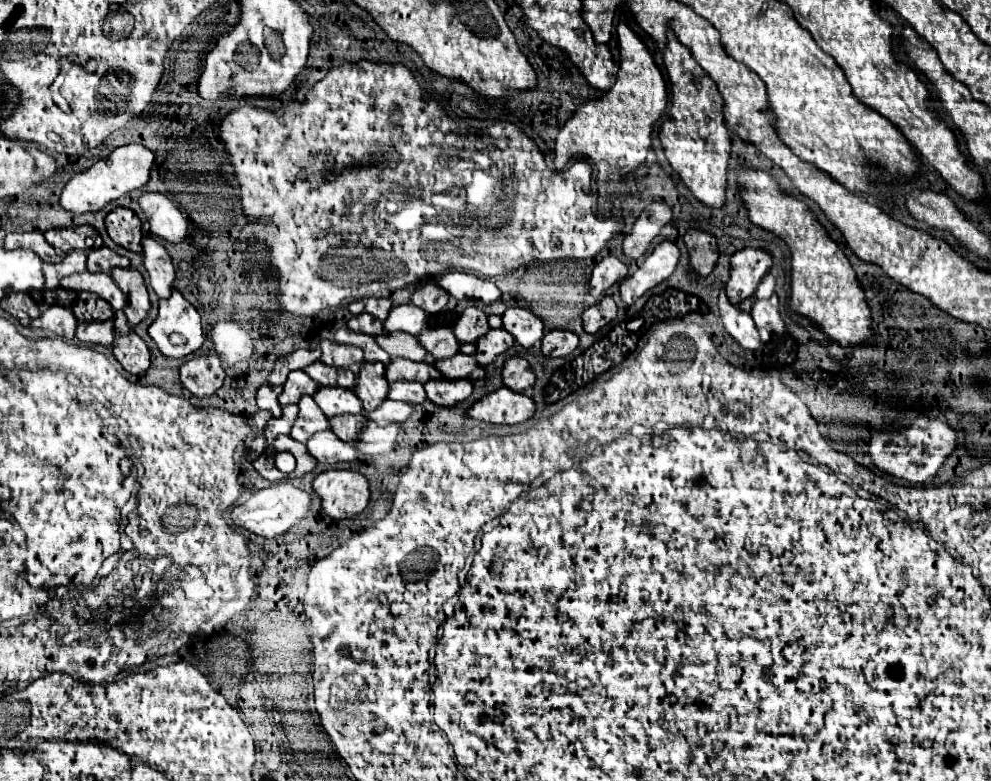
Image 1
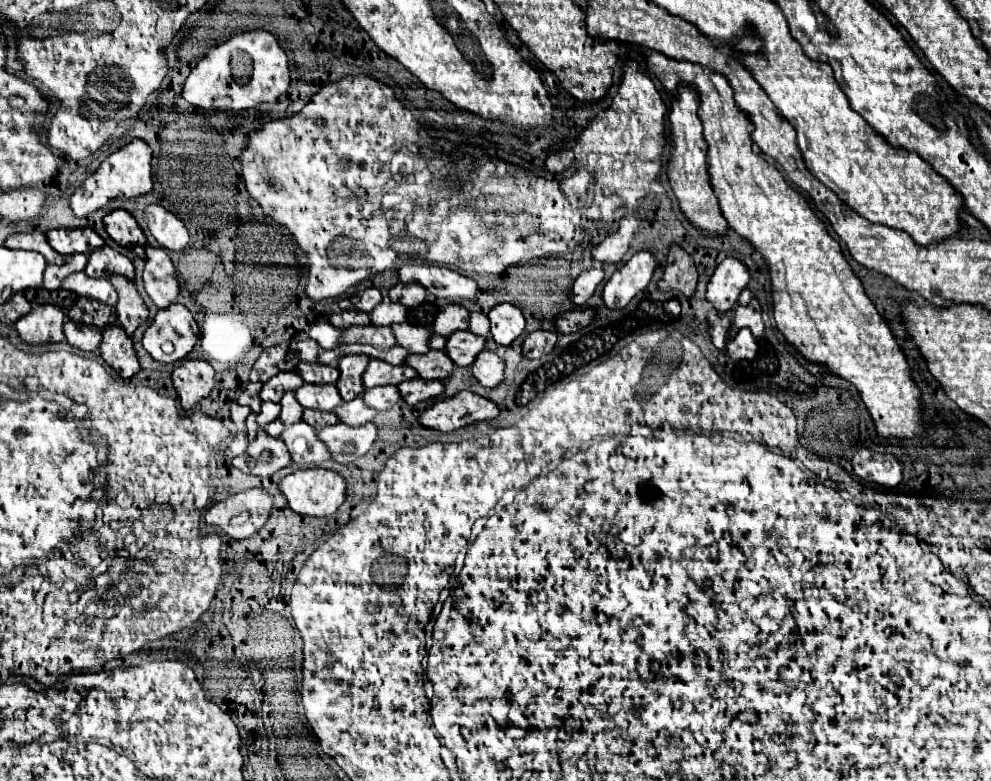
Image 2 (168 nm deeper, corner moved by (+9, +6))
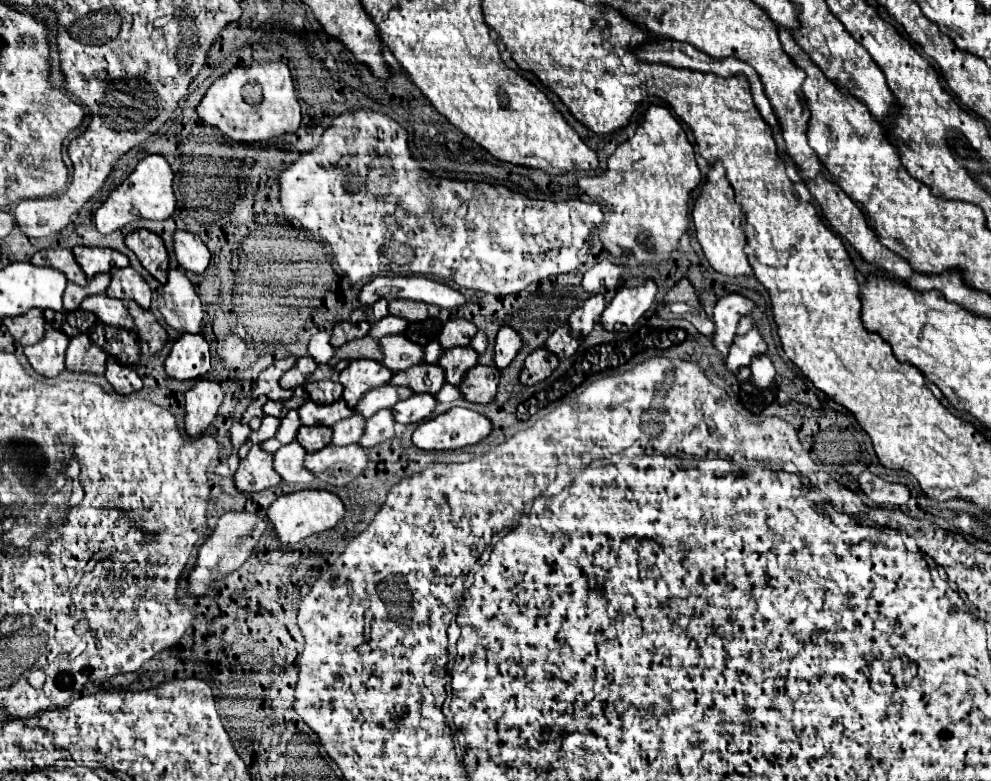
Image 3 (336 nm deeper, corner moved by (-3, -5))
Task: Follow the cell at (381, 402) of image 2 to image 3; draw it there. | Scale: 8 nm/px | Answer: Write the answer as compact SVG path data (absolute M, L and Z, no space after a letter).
M384 410L384 412L376 412L376 416L366 420L366 428L362 438L358 440L358 446L362 446L364 450L374 448L386 440L390 440L394 436L394 420L392 420L392 412Z

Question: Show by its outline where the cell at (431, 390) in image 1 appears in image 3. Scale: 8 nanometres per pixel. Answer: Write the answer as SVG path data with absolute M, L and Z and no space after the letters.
M428 394L410 396L408 400L400 400L398 404L394 404L392 414L394 414L394 420L400 424L414 424L428 418L434 406L436 406L436 400Z

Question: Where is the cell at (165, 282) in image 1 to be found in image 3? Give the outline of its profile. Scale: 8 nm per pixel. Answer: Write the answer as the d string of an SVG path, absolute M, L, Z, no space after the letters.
M180 270L168 272L168 282L162 288L162 300L158 300L158 310L166 324L180 334L200 334L204 322L202 302Z

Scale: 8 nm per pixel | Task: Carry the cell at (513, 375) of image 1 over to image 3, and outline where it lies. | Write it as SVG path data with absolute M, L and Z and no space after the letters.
M478 364L466 372L458 390L468 402L488 404L496 396L498 380L500 380L500 370L496 370L492 366L480 366Z

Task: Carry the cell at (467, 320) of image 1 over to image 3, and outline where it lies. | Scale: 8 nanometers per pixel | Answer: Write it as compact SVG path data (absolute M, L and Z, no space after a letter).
M454 318L448 324L444 324L442 332L438 334L438 342L440 346L446 348L454 348L454 346L468 346L470 338L476 334L476 326L468 320L462 318Z

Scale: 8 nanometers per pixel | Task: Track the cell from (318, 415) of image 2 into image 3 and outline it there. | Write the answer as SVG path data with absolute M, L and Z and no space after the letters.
M300 426L296 434L296 442L306 452L318 452L326 448L332 440L332 430L328 426Z

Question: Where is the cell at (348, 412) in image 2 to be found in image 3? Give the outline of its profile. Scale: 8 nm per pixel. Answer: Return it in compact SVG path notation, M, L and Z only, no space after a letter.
M352 416L348 420L340 420L332 426L332 444L334 446L348 446L356 444L362 436L364 430L364 418L362 416Z

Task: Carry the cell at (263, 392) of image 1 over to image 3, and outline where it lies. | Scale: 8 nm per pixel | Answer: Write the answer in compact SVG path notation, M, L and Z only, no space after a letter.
M260 396L260 398L256 398L256 400L252 400L252 404L246 408L246 412L242 414L242 418L240 418L240 422L242 424L246 424L246 426L250 426L252 430L256 430L258 426L260 426L260 422L262 422L262 416L264 416L264 412L262 412L262 406L266 404L266 396Z

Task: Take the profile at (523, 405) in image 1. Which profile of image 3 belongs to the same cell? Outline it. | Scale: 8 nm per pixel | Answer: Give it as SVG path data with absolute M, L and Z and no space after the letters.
M452 408L432 420L422 422L412 434L412 444L420 450L456 450L480 442L492 430L492 422L468 408Z

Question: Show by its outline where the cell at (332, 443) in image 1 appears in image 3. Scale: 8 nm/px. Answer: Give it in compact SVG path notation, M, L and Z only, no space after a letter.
M286 444L274 454L274 470L280 474L284 484L310 484L314 476L302 466L304 448L300 444Z

